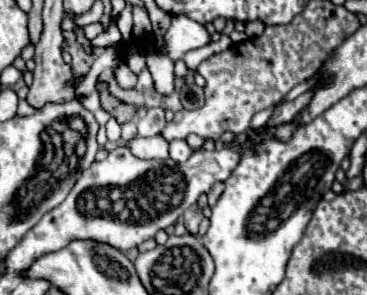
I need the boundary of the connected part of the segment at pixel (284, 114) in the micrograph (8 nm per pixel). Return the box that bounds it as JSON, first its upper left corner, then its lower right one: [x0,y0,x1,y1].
[267,93,311,125]

